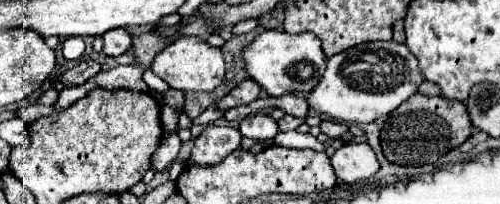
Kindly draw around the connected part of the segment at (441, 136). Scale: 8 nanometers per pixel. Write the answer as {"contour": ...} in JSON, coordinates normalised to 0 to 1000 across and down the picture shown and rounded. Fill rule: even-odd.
{"contour":[[[832,456],[776,564],[760,642],[760,711],[768,770],[780,799],[840,819],[872,799],[888,750],[924,711],[940,672],[940,652],[944,652],[944,603],[932,525],[920,495],[888,475],[852,475]]]}

